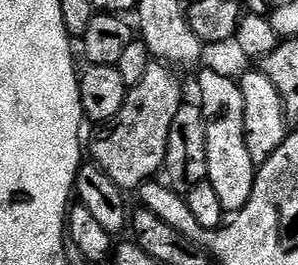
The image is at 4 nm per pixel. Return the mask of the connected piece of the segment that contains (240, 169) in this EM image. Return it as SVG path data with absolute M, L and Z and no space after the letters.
M203 71L199 75L199 99L205 121L206 182L213 185L224 212L237 213L253 193L257 170L253 157L249 157L249 145L245 145L245 97L241 97L234 78L219 71Z

